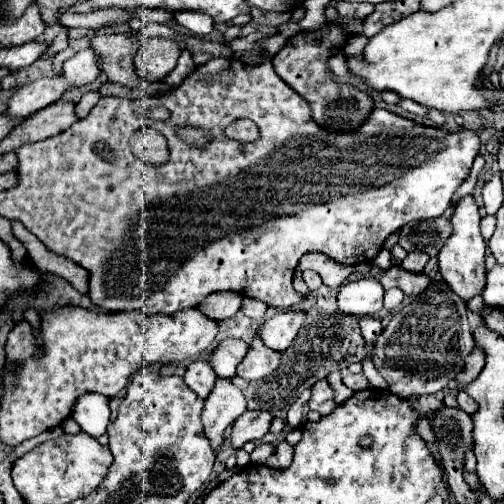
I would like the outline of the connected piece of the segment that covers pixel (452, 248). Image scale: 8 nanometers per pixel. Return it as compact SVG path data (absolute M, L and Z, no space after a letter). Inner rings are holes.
M472 196L462 198L456 206L456 212L452 216L452 236L448 238L448 244L444 244L444 248L438 254L438 266L442 272L442 278L446 280L446 284L458 294L462 296L462 300L470 300L476 294L482 294L486 288L486 266L484 266L484 238L480 234L480 214L478 214L478 206L474 202Z

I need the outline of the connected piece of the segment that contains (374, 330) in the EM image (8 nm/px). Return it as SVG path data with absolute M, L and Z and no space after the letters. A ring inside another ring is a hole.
M362 316L362 318L360 318L360 328L362 328L362 332L364 332L364 338L366 338L366 344L368 344L368 352L370 352L376 336L380 336L380 332L382 332L380 318Z

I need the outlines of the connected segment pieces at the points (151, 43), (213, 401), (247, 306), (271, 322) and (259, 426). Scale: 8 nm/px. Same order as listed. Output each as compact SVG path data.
M146 38L144 50L136 56L134 70L146 82L164 80L176 66L180 56L180 46L174 40L166 38Z
M216 380L212 396L208 396L202 410L204 436L210 440L212 450L218 452L224 442L226 428L246 410L244 394L230 380Z
M244 296L244 300L242 300L242 312L246 314L246 316L250 316L250 318L254 318L254 320L260 320L260 318L264 318L264 312L266 312L266 304L264 302L260 302L260 300L256 300L256 298L248 298L248 296Z
M278 312L276 316L268 318L258 330L256 334L262 338L262 342L278 352L284 352L292 340L296 338L300 326L304 324L304 312Z
M246 410L232 426L230 444L238 450L250 440L260 440L272 424L272 414L264 410Z

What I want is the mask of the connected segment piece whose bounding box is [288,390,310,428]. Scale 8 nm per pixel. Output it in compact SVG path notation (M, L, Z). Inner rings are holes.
M310 390L300 398L300 402L292 404L292 408L288 410L288 424L290 424L290 428L300 428L302 426L302 406L308 402L308 398L310 398Z

